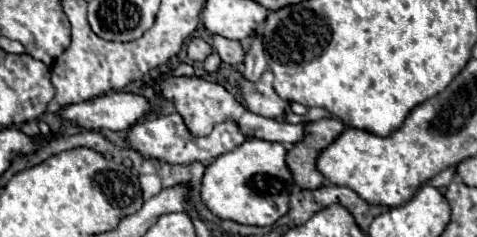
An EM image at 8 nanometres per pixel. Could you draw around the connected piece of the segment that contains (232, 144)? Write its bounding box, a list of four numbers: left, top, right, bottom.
[124,113,246,165]

